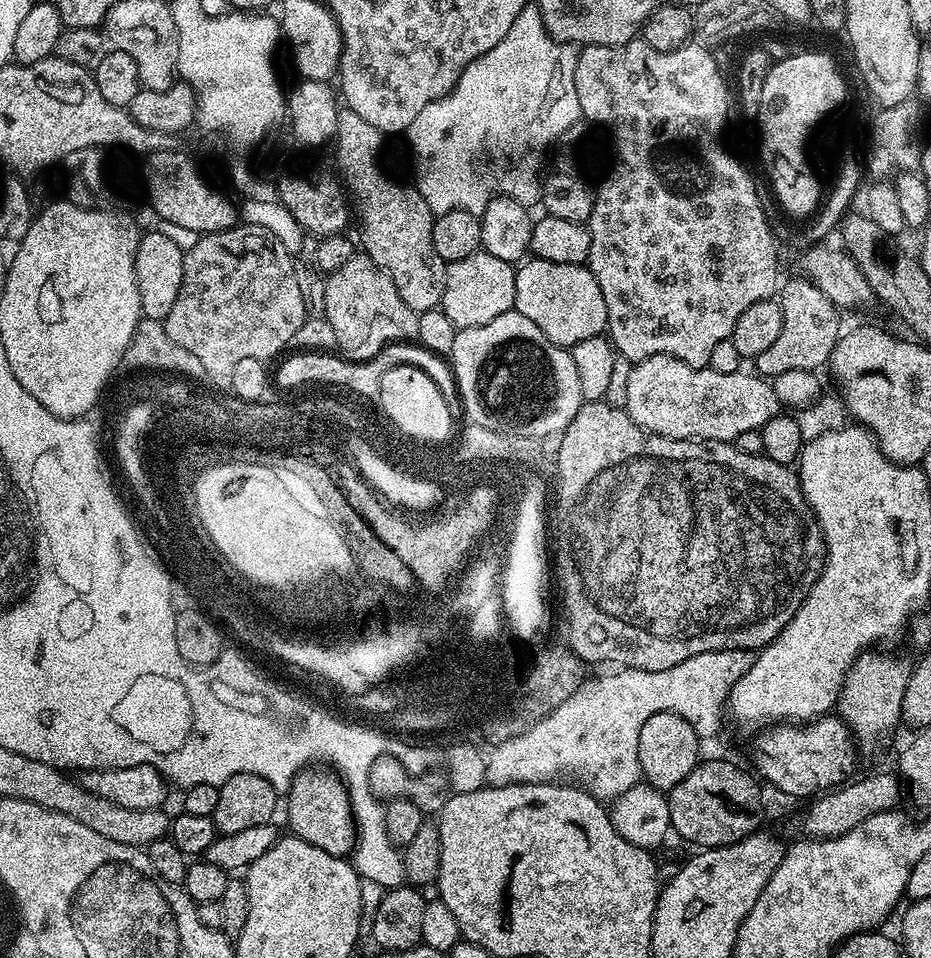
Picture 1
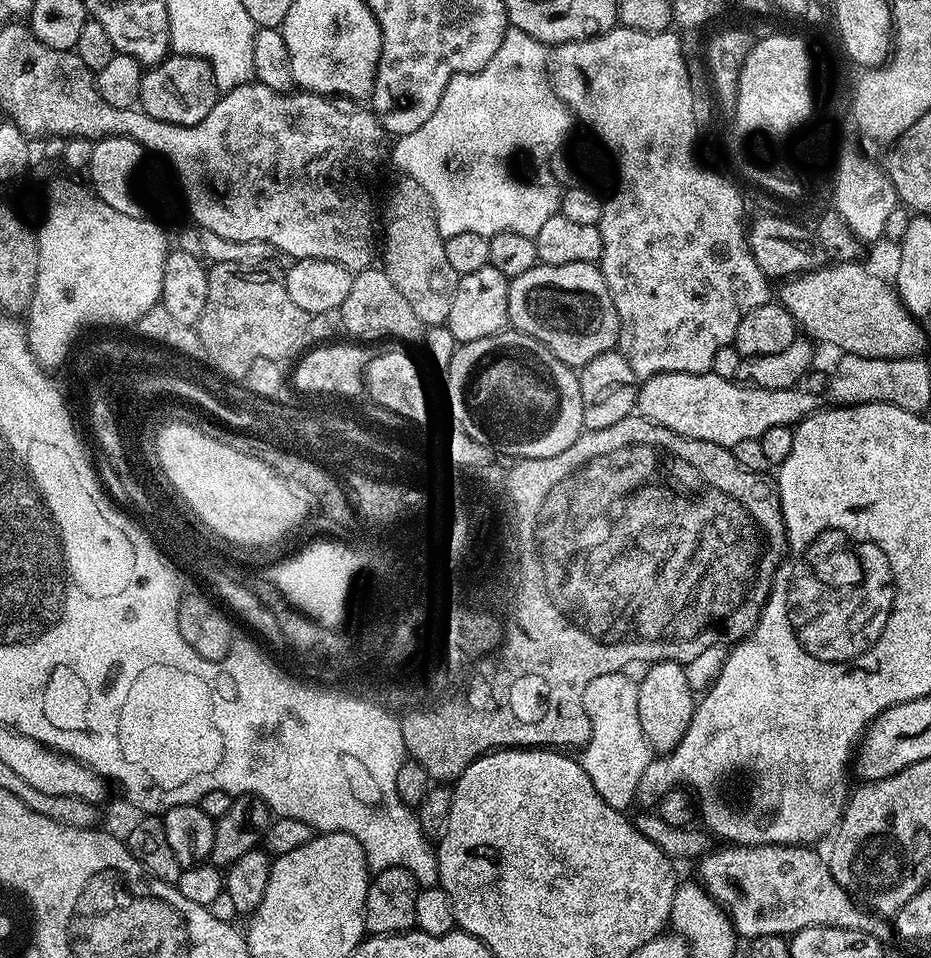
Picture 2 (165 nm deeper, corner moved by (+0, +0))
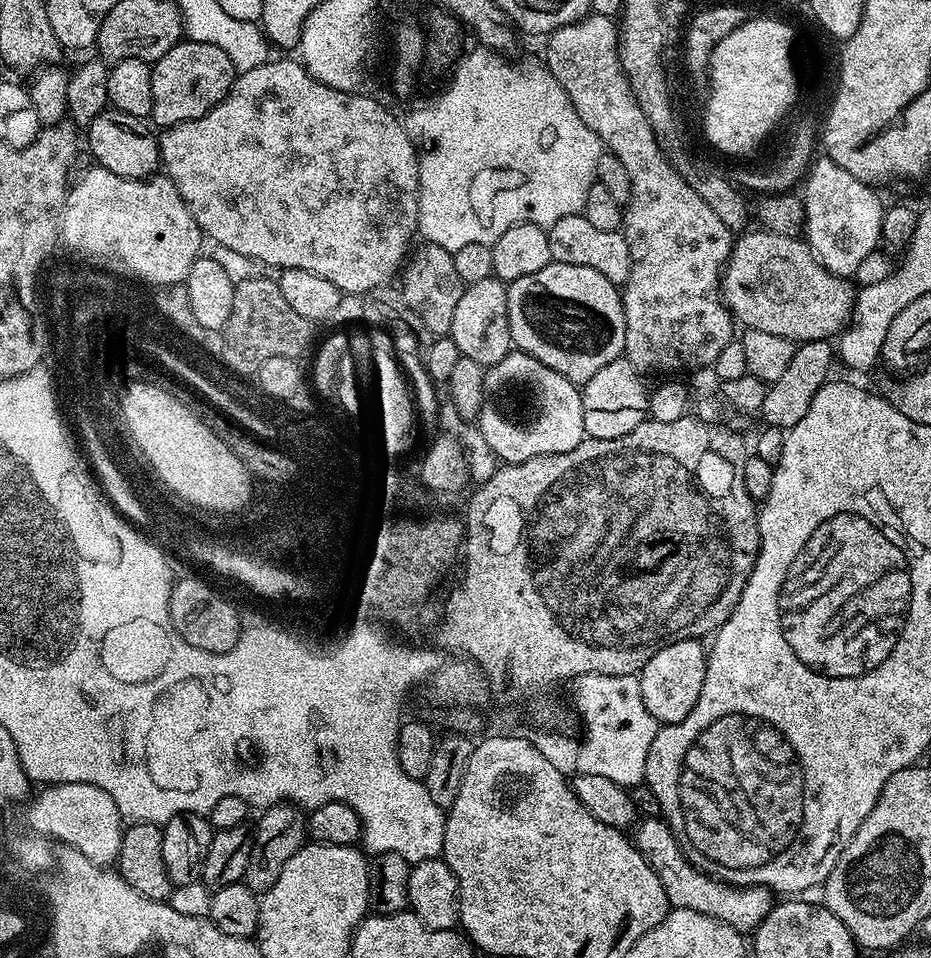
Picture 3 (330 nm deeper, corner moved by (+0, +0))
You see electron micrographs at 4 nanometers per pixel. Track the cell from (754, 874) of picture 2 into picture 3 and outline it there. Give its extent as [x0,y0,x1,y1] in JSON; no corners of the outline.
[634,816,774,934]

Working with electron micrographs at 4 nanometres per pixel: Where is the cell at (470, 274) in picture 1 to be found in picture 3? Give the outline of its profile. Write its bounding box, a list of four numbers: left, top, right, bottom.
[450,276,514,366]

